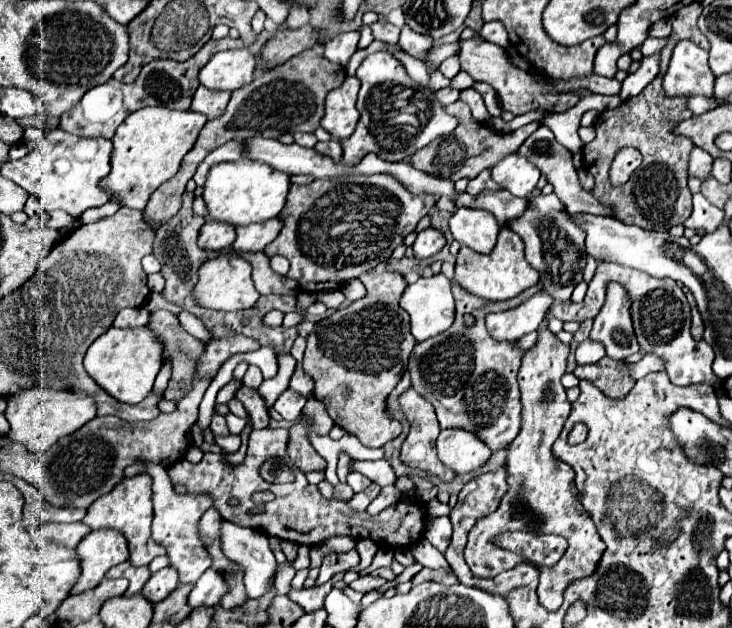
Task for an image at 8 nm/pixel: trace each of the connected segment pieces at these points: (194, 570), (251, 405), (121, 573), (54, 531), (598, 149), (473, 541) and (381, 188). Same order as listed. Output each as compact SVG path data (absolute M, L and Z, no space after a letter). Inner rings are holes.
M143 463L147 473L153 477L152 503L155 509L155 519L151 527L151 539L159 545L165 547L167 557L169 557L169 567L177 569L179 581L193 585L209 567L211 567L211 557L205 551L199 533L197 533L197 523L201 515L211 507L211 497L209 495L191 495L191 493L175 493L171 487L171 481L163 469L163 465L147 465Z
M241 385L241 387L237 389L237 393L235 393L235 399L239 399L239 401L243 403L245 411L249 413L249 417L251 417L251 421L255 423L257 429L267 427L267 423L269 423L267 405L265 405L265 401L261 399L261 395L259 395L255 389L249 389L249 387Z
M129 561L121 563L121 565L115 565L109 573L107 573L107 579L119 579L119 577L125 577L129 581L129 589L125 591L127 597L135 595L135 593L141 593L143 585L149 581L151 573L147 567L133 567Z
M45 523L43 525L43 537L47 537L49 541L55 541L67 549L75 549L79 545L79 541L89 533L89 527L79 523Z
M695 1L691 5L685 5L683 9L679 9L679 13L671 17L673 33L671 33L671 41L661 49L661 61L659 61L661 73L639 95L623 101L615 109L605 109L603 113L599 113L595 121L597 137L583 147L583 165L595 177L595 187L591 189L591 195L603 205L611 207L613 215L619 221L635 223L637 227L647 231L669 231L671 227L681 225L691 213L691 191L687 187L687 159L689 159L689 151L693 149L693 143L691 139L673 133L675 125L679 125L685 117L691 117L691 113L685 109L687 97L669 99L663 93L661 79L663 73L667 71L671 51L677 41L691 39L699 47L709 49L709 41L697 29L697 17L701 15L701 9L703 9L701 3ZM621 147L639 149L643 155L643 163L625 185L613 187L609 183L607 171L611 159L615 157L615 151Z
M549 319L539 327L537 343L525 351L519 367L519 389L521 389L521 431L507 447L505 471L507 471L507 493L503 495L495 513L483 517L469 531L469 541L465 547L465 561L475 577L495 577L501 571L514 568L525 561L523 557L495 545L495 537L505 531L539 531L539 533L559 533L567 539L569 547L559 563L553 567L540 567L537 595L547 611L557 611L563 603L563 589L575 577L591 575L605 551L605 545L589 517L583 509L577 489L575 471L565 461L553 455L553 443L559 437L563 423L569 415L571 403L561 385L561 375L565 373L569 357L569 345L561 343L555 333L549 331Z
M389 175L317 179L303 187L291 185L287 205L279 215L283 229L265 247L265 255L287 257L291 263L287 277L295 279L301 291L339 289L331 285L343 285L385 263L435 201L433 195L409 193Z

